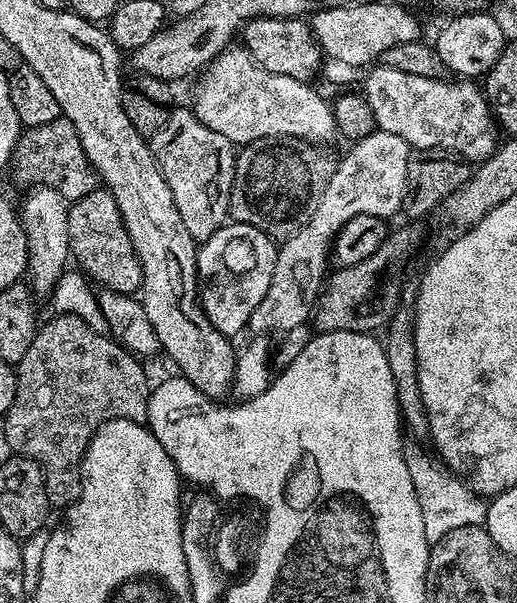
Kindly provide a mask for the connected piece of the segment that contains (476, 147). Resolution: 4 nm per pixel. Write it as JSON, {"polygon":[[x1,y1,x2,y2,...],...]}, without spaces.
{"polygon":[[382,63,368,68,366,73,361,92,369,107,373,107,373,119,382,132,401,135,401,139,405,139,412,150,446,149,448,153,456,154,468,163,481,162,495,153,497,122,487,104,484,90,480,86,478,89,474,80,425,79,421,75,405,75,405,71,393,71,393,67,385,67]]}

